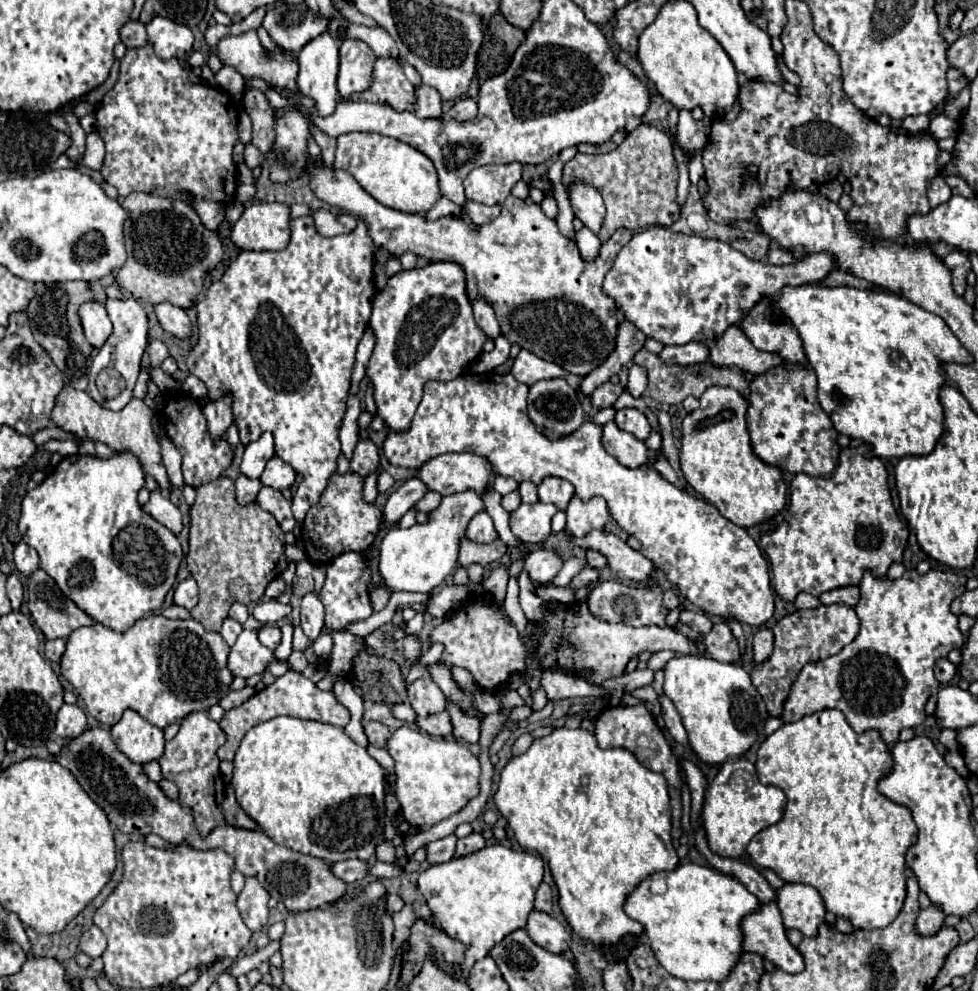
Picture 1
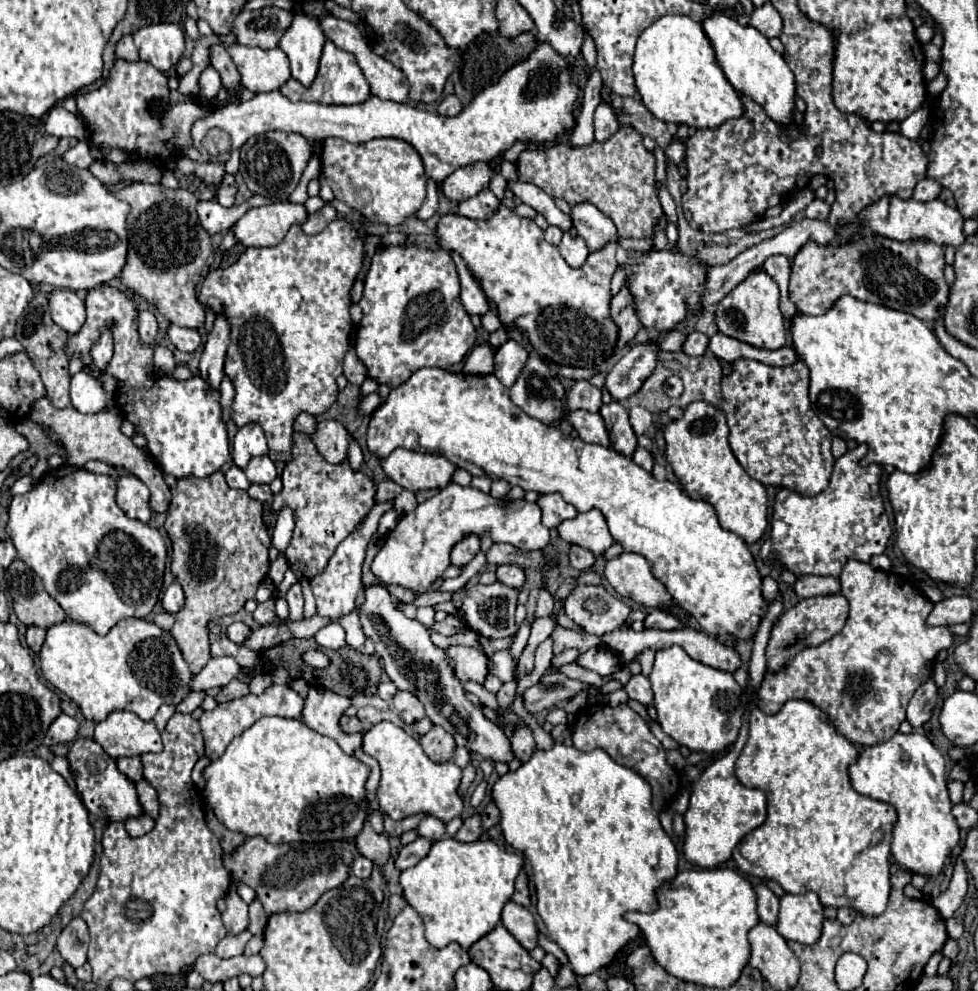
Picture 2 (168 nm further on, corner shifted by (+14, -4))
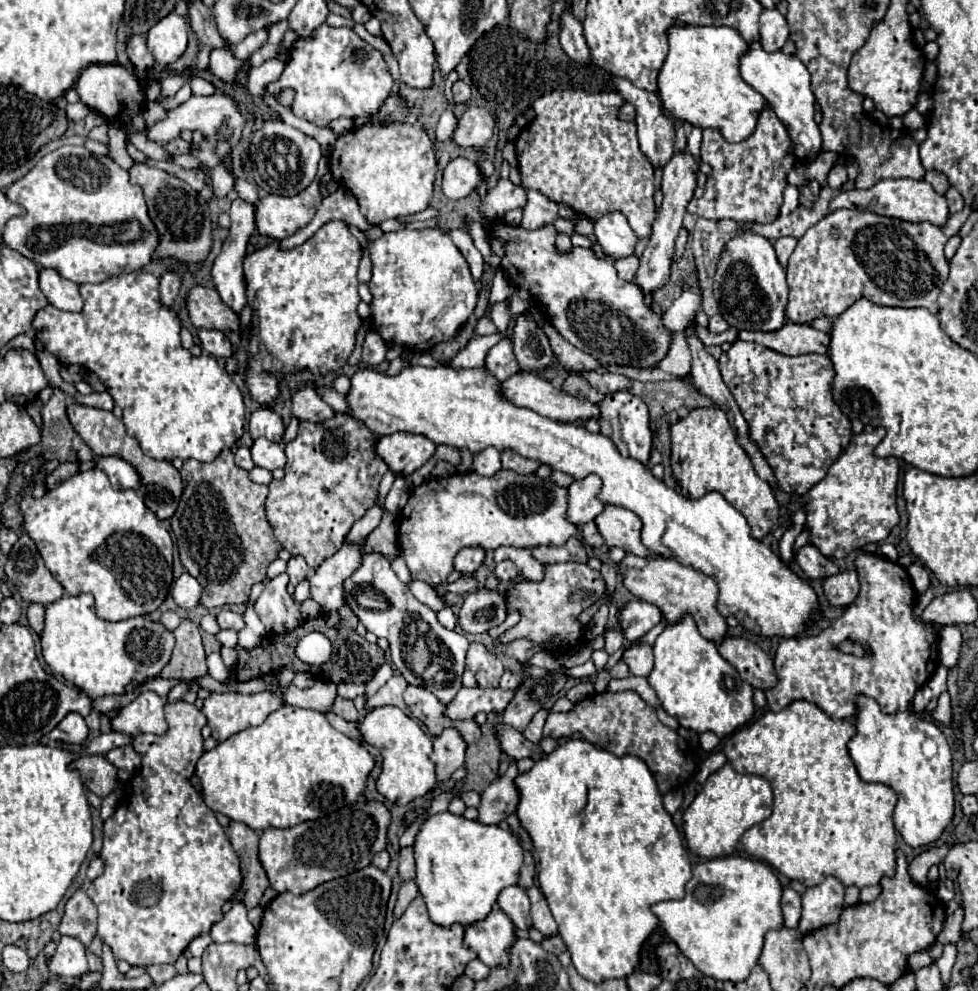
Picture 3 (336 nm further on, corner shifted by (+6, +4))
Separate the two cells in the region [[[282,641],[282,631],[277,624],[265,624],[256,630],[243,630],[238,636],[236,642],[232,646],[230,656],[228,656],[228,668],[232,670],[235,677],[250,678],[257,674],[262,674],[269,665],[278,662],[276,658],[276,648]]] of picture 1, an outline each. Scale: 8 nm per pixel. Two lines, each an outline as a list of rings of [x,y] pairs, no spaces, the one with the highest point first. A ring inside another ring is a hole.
[[[265,624],[257,632],[260,643],[269,648],[269,650],[276,651],[280,641],[282,641],[281,628],[278,628],[277,624]]]
[[[243,630],[228,656],[228,668],[235,677],[250,678],[262,674],[269,665],[278,662],[273,650],[260,643],[256,630]]]

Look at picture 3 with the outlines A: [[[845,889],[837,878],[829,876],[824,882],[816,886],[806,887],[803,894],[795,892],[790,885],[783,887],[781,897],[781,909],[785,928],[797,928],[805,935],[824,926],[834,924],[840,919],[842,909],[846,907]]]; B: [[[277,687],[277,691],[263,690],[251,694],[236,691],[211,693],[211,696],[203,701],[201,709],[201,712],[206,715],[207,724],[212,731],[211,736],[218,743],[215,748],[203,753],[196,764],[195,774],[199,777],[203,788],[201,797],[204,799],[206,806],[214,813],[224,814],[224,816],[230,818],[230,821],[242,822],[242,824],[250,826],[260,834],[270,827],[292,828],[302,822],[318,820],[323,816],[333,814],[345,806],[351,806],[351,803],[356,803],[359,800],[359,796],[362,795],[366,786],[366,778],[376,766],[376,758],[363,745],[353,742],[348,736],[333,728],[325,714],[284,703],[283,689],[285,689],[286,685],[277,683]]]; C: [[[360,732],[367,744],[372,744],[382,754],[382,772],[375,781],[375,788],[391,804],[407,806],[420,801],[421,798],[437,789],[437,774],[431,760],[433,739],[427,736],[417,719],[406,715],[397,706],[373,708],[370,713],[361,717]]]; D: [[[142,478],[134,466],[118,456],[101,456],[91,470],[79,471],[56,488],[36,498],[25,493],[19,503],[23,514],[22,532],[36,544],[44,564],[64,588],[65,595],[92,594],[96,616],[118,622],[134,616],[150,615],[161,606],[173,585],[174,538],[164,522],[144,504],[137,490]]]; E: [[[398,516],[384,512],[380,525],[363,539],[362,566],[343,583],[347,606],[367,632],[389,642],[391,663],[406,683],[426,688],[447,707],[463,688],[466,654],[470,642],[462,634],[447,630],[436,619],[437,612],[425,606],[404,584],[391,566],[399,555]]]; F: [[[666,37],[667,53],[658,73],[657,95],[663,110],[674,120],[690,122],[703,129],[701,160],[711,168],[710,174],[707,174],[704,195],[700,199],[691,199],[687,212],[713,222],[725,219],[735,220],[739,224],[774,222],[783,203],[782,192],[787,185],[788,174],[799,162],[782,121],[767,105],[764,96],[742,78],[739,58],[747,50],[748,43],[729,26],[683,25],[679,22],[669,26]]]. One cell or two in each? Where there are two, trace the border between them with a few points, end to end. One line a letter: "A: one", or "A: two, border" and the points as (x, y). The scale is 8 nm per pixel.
A: two, border (801, 895), (801, 910), (797, 927)
B: two, border (284, 704), (258, 725), (246, 727), (218, 743)
C: one
D: two, border (95, 467), (100, 468), (106, 474), (109, 483), (114, 488), (130, 488), (136, 491)
E: two, border (364, 552), (379, 553), (391, 562)
F: two, border (766, 104), (753, 130), (738, 142), (726, 140), (712, 127), (703, 129)

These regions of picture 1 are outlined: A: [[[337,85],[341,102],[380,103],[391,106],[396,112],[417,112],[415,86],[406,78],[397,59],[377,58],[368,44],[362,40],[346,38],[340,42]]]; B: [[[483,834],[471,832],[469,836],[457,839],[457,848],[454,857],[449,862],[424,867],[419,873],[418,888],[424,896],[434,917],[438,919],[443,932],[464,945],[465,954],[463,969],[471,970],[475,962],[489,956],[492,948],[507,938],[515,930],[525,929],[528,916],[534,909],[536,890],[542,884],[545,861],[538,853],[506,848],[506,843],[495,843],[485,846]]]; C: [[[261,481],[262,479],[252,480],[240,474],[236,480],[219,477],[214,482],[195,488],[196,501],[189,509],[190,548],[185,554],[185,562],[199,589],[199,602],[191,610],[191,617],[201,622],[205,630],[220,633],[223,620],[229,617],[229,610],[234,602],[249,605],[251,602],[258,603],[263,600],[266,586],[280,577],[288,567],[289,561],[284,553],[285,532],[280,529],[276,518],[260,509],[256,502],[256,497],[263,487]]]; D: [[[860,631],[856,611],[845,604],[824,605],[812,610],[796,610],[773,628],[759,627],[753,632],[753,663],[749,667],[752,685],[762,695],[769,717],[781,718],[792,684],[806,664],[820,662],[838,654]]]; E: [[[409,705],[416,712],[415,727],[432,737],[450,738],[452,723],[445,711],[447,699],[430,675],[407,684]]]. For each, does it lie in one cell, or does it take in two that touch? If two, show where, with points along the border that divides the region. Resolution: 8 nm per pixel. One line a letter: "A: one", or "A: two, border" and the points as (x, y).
A: two, border (377, 58), (371, 72), (371, 80), (367, 86), (361, 91), (340, 96)
B: two, border (485, 846), (473, 853), (461, 857), (453, 857)
C: two, border (235, 480), (233, 482), (235, 500), (240, 505), (255, 502)
D: two, border (771, 628), (773, 637), (771, 651), (762, 661), (753, 663)
E: two, border (444, 711), (430, 713), (417, 716)

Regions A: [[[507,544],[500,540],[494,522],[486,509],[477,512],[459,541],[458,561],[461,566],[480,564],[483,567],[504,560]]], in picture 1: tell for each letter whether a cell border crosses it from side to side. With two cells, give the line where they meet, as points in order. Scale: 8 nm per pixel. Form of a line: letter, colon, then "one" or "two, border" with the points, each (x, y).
A: two, border (465, 535), (474, 541), (481, 542), (492, 541), (498, 537)

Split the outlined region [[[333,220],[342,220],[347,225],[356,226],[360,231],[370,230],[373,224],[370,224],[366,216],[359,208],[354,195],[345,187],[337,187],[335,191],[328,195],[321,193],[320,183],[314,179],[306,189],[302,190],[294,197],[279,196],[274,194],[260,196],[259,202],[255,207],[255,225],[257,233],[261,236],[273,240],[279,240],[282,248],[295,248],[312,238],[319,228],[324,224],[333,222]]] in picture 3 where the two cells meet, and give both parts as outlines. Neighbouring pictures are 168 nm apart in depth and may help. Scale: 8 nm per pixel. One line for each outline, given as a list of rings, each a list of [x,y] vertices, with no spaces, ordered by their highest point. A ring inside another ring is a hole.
[[[315,179],[294,197],[260,196],[255,207],[257,233],[279,241],[292,236],[314,218],[323,197],[320,183]]]
[[[339,186],[335,191],[323,197],[320,207],[309,224],[299,228],[292,236],[283,238],[280,241],[280,246],[287,249],[300,246],[306,240],[312,238],[324,224],[333,222],[333,220],[342,220],[347,225],[356,226],[364,233],[373,227],[373,224],[368,222],[366,216],[360,210],[359,204],[350,190]]]

